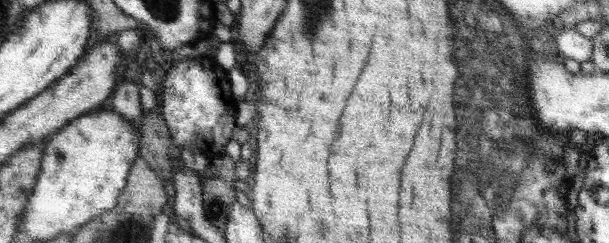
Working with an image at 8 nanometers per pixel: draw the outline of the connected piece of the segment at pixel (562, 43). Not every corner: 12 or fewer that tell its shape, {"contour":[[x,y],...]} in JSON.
{"contour":[[557,28],[558,53],[579,63],[591,59],[592,39],[576,28]]}

